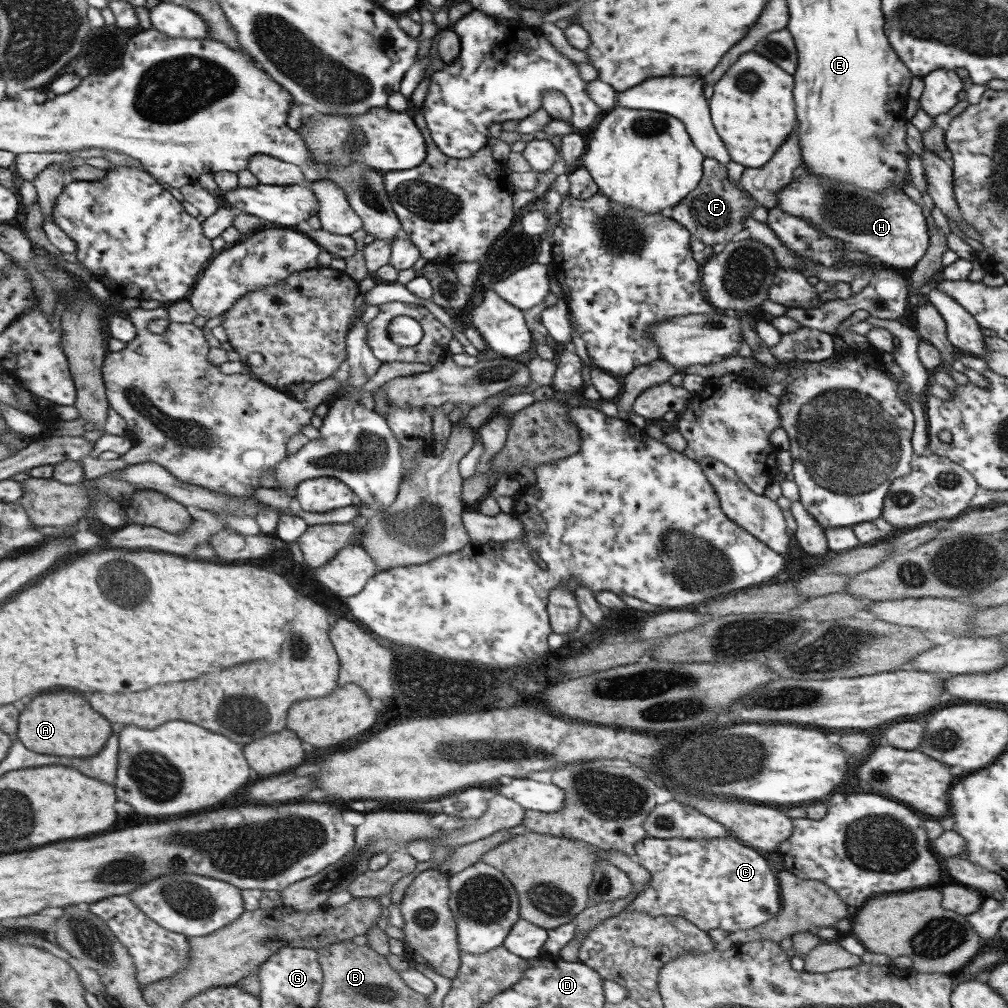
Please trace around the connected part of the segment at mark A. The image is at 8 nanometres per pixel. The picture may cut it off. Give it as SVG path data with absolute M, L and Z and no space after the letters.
M65 690L33 698L19 712L19 724L17 724L17 740L25 748L37 754L61 754L77 758L97 754L97 750L101 750L101 746L105 744L109 732L111 726L103 716L93 712L81 696Z

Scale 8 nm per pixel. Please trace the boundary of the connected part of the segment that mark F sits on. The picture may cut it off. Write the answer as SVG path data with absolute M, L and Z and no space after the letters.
M713 158L702 160L702 175L698 185L677 204L674 204L666 213L684 226L691 238L697 238L704 246L719 248L722 242L729 241L737 232L741 232L742 220L750 214L757 204L751 198L746 198L737 187L727 179L723 164Z

